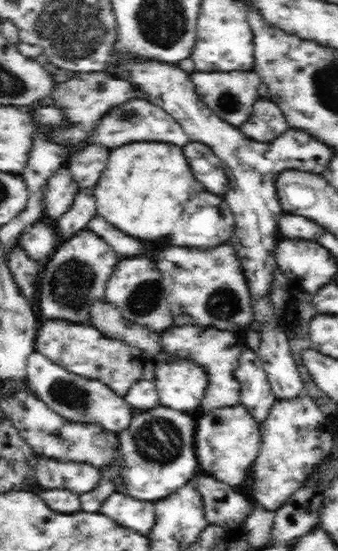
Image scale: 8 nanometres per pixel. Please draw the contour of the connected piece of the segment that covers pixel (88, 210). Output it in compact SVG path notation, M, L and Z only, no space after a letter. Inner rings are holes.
M89 188L77 190L70 208L55 222L61 240L68 239L75 233L85 230L89 216L93 216L93 212L95 212L93 192Z

